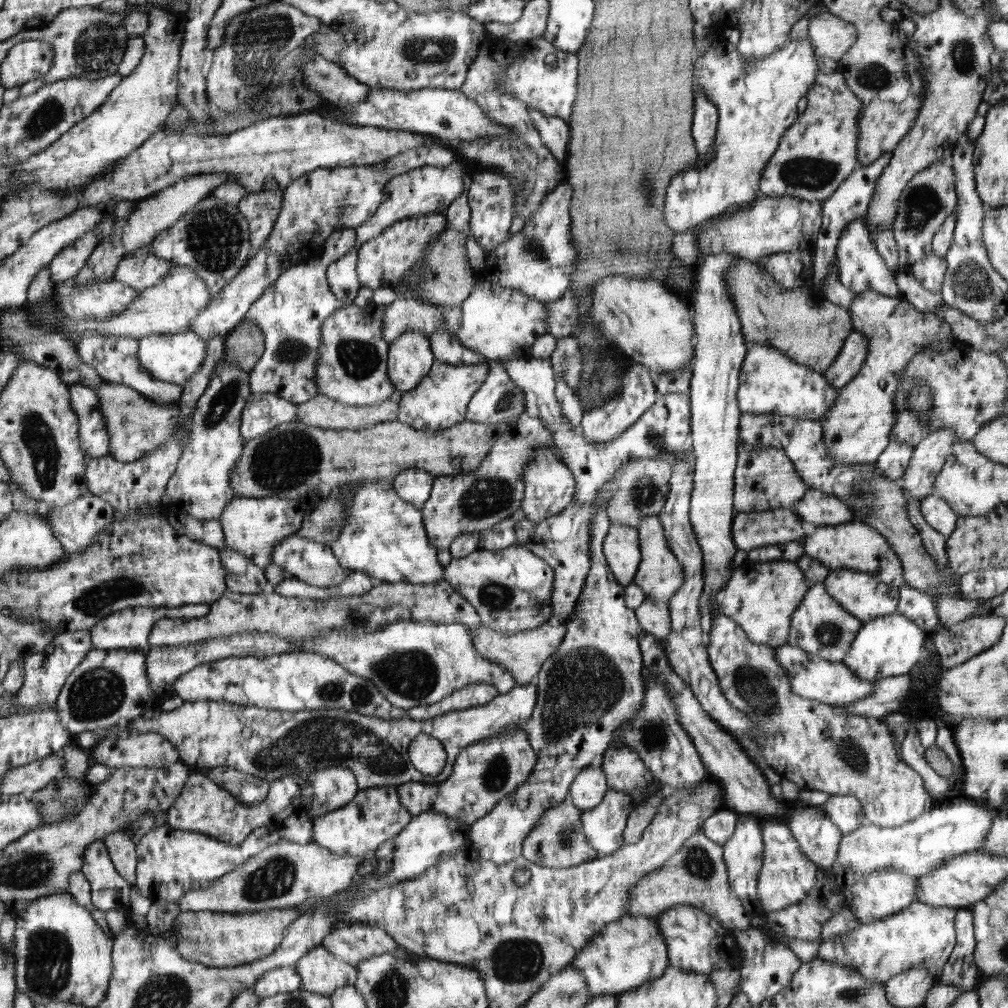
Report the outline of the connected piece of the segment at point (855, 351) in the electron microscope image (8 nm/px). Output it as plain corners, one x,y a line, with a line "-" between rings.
855,331
846,338
834,363
823,372
830,386
840,390
857,375
867,356
868,341
865,338
867,337

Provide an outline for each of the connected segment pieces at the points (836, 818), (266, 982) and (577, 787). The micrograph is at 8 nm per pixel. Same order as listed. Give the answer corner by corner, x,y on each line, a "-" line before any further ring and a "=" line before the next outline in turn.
830,795
820,808
842,834
854,832
866,823
860,802
853,795
=
278,967
274,970
264,972
256,982
253,989
261,999
274,996
275,994
284,994
294,992
301,988
301,976
295,967
=
602,767
584,768
569,787
569,802
582,811
598,807
609,793
608,778

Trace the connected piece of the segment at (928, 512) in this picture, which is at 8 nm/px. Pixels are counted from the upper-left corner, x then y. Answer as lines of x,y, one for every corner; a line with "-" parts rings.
930,494
920,500
920,512
924,520
945,537
949,537
956,528
957,514
946,504
945,500
938,498
936,494

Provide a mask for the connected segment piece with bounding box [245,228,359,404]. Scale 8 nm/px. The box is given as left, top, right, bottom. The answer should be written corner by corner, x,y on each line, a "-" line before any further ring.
338,228
338,230
334,230
316,257
282,272
272,287
268,288
253,305
245,320
255,323
262,330
265,339
265,352
249,374
251,393
270,392
270,394
278,394
284,400
296,402
296,404
306,402
318,394
318,384
314,382
313,377
320,349
320,330
323,321
328,316
344,308
329,290
326,272
334,260
346,256
348,250
352,250
354,246
358,245
355,229
344,228
342,230
342,228

